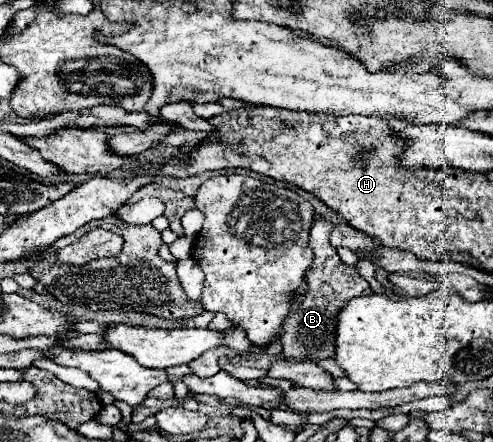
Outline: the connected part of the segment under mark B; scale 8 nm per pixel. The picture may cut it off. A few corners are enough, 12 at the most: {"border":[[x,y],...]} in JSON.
{"border":[[310,228],[314,262],[280,336],[286,360],[336,354],[336,316],[370,288]]}

